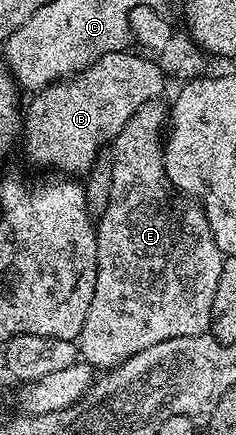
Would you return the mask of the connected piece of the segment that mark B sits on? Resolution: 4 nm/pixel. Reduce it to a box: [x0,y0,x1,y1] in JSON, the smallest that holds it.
[22,52,166,175]

